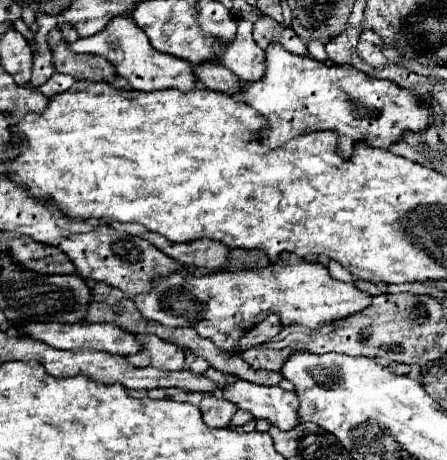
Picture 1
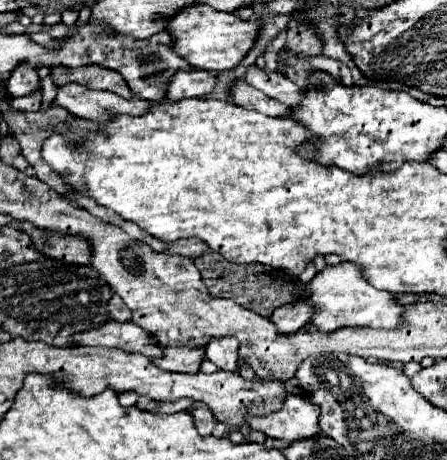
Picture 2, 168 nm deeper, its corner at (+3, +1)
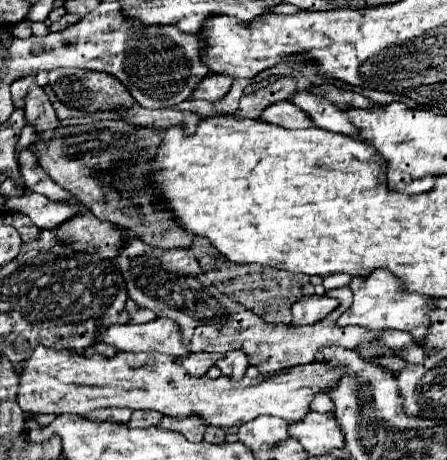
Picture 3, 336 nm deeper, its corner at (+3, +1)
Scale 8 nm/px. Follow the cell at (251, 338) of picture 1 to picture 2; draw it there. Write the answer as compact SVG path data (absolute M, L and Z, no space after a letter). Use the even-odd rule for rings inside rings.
M285 304L275 308L269 320L275 324L275 328L281 334L291 334L303 328L309 322L311 314L313 314L313 308L309 304Z

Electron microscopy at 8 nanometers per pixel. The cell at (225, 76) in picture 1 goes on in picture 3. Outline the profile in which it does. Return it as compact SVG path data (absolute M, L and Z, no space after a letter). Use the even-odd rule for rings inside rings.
M283 100L277 104L271 104L267 110L263 110L263 120L275 126L283 128L311 128L313 120L295 104Z

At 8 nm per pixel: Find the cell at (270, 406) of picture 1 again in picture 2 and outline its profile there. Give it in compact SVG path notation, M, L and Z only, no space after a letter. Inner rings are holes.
M287 394L283 408L267 416L247 416L253 430L261 430L271 438L281 438L287 444L293 440L303 440L319 434L317 426L319 406L315 406L307 396Z

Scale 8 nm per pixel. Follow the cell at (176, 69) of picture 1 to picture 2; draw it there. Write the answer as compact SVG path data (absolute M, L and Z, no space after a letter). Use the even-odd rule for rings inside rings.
M179 70L167 84L167 98L181 100L181 98L199 98L207 96L217 84L217 74L207 70Z

